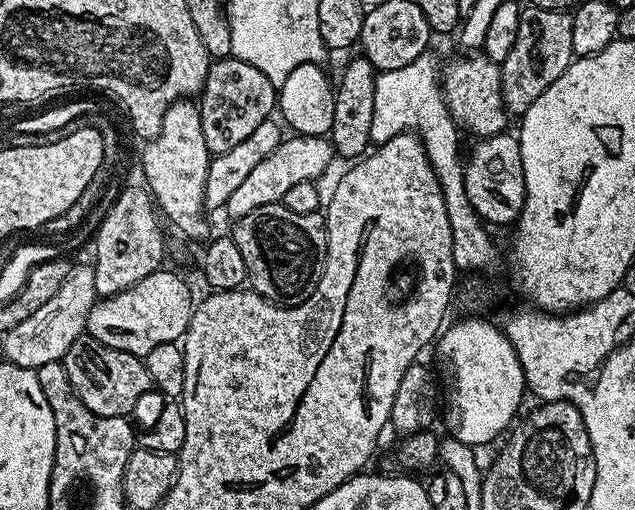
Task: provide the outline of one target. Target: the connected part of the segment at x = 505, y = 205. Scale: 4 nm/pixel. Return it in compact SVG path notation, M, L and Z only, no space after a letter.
M503 131L496 136L477 139L476 149L469 156L467 153L464 164L464 185L469 209L489 225L519 221L520 211L524 208L524 171L520 141L515 135L508 135L507 131Z

